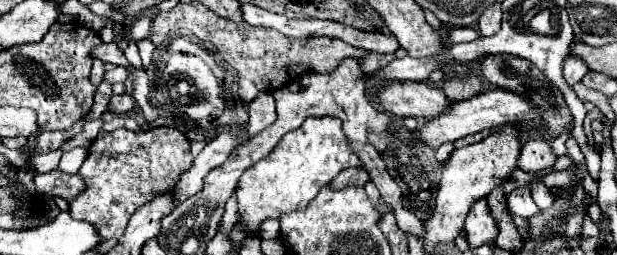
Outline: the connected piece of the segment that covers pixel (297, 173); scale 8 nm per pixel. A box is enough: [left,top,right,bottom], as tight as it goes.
[236,117,360,237]

